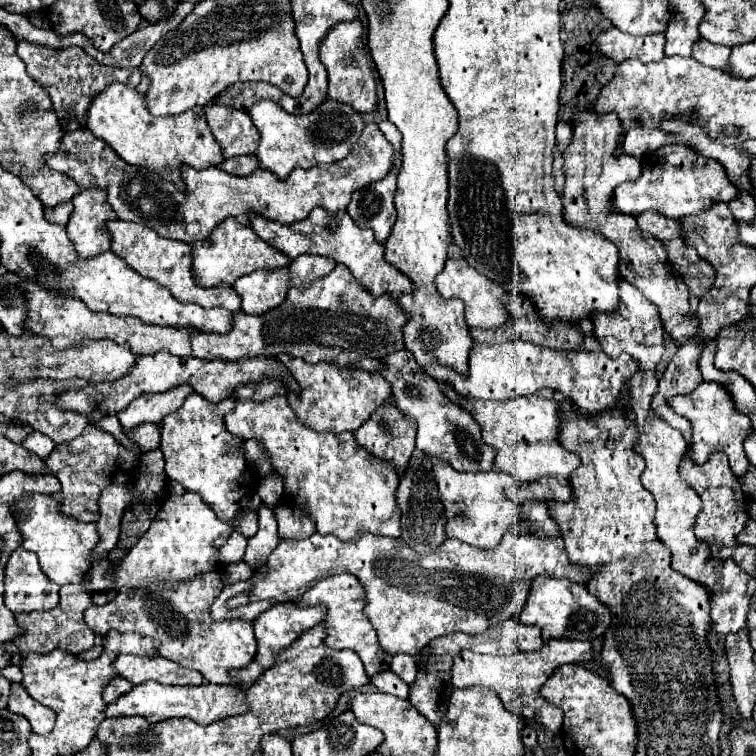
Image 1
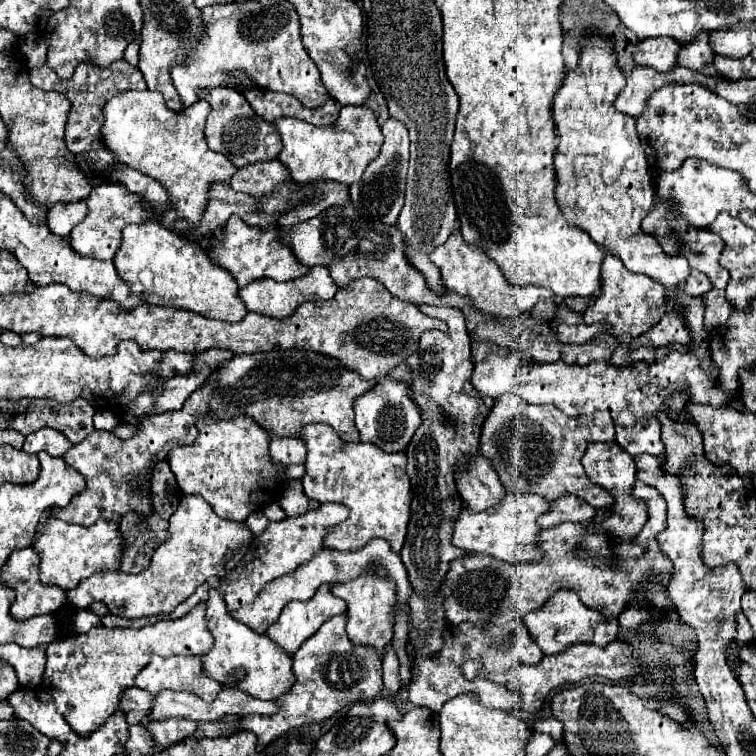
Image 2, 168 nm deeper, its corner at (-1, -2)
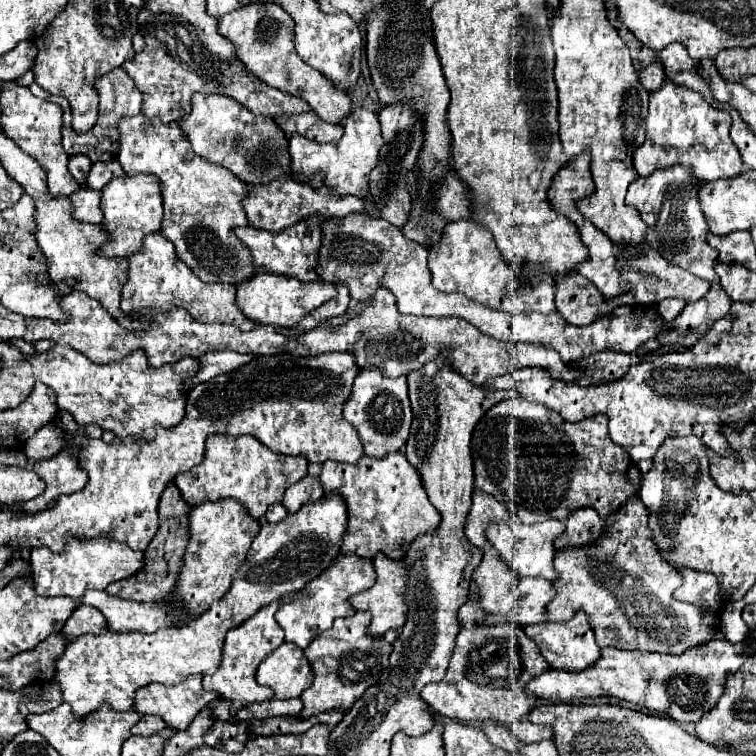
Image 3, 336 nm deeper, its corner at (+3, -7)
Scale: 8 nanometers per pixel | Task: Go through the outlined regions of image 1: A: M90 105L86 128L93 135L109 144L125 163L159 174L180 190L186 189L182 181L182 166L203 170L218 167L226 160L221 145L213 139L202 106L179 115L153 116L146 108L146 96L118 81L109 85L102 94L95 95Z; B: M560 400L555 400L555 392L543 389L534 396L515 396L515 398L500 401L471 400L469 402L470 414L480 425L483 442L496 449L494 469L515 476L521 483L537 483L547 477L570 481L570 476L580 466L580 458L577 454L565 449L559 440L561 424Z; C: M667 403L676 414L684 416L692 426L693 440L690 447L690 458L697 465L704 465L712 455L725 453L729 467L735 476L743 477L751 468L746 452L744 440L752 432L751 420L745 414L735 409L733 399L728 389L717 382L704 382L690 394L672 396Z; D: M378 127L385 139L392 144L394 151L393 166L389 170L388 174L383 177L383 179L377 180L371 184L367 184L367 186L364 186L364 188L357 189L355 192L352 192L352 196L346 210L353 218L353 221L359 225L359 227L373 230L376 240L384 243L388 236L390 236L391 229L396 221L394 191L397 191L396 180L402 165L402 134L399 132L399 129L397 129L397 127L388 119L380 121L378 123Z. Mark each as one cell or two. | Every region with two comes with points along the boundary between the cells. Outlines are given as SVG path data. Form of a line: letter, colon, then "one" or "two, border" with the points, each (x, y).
A: one
B: one
C: one
D: one

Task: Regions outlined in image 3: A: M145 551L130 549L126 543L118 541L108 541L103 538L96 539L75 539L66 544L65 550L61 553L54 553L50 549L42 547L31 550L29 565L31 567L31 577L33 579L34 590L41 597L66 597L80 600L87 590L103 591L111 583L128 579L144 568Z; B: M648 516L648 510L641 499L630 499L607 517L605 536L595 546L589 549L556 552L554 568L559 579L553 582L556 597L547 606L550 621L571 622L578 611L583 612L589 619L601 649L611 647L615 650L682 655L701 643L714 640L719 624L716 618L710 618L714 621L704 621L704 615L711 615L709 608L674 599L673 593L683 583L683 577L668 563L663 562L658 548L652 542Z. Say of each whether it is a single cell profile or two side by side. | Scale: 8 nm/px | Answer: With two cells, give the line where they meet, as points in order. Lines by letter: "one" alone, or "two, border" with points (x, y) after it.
A: one
B: one

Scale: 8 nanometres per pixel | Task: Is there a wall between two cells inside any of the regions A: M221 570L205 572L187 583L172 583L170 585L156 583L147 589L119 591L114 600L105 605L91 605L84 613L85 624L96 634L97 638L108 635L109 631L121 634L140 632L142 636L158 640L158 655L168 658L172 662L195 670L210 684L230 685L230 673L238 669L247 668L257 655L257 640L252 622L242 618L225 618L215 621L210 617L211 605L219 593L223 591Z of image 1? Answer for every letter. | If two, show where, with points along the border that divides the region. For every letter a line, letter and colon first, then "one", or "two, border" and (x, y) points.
A: one

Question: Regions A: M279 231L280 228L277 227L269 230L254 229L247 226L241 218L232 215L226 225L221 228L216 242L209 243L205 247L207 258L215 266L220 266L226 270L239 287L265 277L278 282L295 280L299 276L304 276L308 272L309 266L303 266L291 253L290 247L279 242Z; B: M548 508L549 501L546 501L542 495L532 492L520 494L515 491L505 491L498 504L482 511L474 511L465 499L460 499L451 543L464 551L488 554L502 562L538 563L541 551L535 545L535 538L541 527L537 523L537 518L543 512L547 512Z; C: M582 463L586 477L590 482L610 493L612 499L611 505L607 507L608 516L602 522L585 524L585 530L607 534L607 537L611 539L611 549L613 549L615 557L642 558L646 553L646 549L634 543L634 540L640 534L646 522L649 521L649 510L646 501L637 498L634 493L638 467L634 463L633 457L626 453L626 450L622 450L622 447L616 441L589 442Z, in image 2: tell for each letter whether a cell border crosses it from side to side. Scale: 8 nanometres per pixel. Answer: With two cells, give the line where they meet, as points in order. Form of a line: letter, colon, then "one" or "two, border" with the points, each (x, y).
A: one
B: one
C: one

